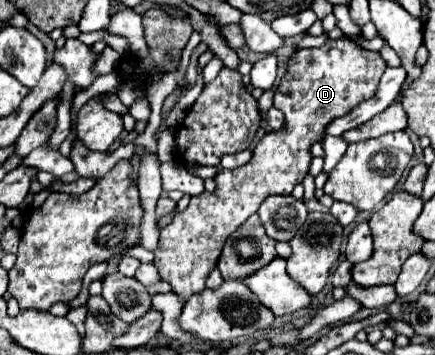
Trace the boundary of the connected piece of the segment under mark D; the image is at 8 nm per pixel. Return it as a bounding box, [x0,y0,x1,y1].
[155,38,387,300]

